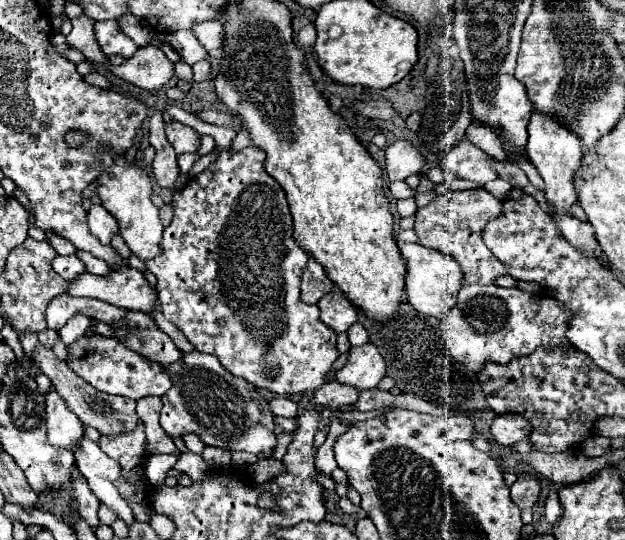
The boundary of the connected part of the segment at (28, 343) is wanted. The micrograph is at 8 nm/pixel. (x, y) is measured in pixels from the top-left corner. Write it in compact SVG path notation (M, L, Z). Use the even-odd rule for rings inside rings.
M25 332L24 334L19 335L19 340L21 345L26 353L26 355L32 359L35 348L38 344L38 337L36 334L30 334L30 332Z

